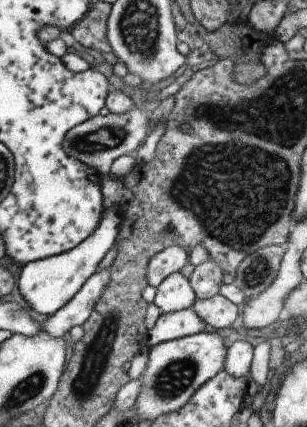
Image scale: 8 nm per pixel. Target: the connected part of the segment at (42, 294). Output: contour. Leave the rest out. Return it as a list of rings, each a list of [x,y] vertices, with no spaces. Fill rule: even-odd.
[[[105,210],[94,233],[74,249],[23,264],[20,277],[18,277],[18,291],[20,291],[26,303],[36,313],[49,316],[54,315],[56,311],[63,308],[82,289],[85,281],[88,281],[88,278],[98,269],[98,263],[114,246],[120,227],[122,227],[122,222],[116,210]]]

